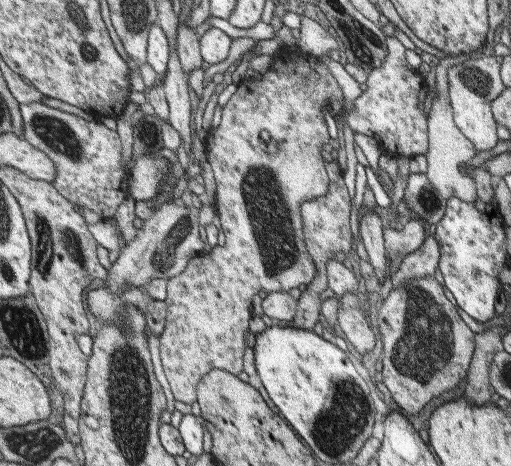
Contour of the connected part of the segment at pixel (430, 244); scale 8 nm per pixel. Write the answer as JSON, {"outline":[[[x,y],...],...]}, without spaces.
{"outline":[[[427,235],[423,240],[420,248],[415,250],[413,254],[403,256],[396,272],[390,274],[392,287],[405,286],[408,281],[416,279],[416,277],[424,277],[431,275],[437,269],[439,260],[439,246],[435,237]]]}

